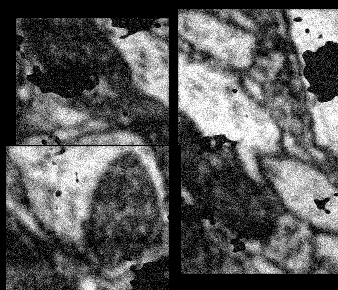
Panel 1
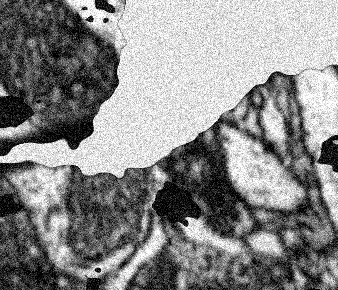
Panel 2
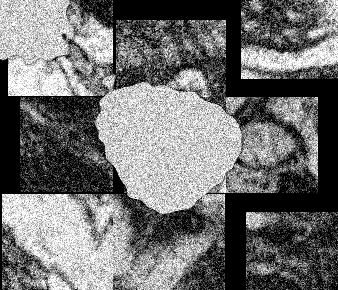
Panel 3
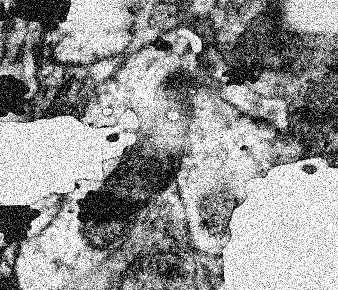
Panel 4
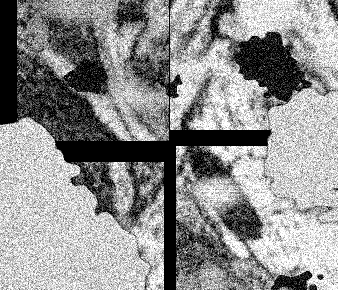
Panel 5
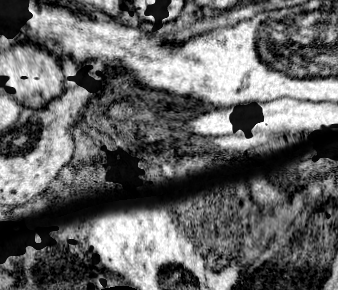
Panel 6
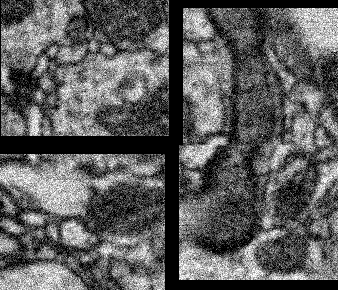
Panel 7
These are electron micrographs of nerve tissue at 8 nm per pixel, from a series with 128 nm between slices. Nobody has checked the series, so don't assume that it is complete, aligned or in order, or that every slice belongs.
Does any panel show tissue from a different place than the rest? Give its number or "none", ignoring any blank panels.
7

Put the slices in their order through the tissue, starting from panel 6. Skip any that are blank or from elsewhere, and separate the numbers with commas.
6, 3, 5, 4, 1, 2

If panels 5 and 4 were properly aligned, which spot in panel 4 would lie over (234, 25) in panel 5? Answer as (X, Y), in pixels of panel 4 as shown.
(91, 43)

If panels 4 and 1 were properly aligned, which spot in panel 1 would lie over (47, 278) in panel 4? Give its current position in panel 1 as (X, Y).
(298, 269)

